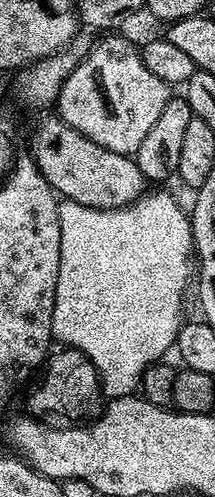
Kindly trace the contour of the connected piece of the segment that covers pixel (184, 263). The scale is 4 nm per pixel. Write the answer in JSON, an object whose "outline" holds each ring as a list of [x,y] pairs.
{"outline":[[[164,188],[157,189],[160,190],[157,194],[151,194],[151,192],[145,193],[143,196],[136,199],[135,202],[131,202],[129,206],[119,206],[116,210],[95,210],[89,206],[83,206],[77,202],[70,202],[67,200],[60,202],[60,263],[58,264],[58,284],[56,285],[56,303],[54,304],[54,316],[52,317],[52,336],[57,343],[62,342],[65,347],[71,348],[73,350],[80,350],[81,353],[88,357],[89,361],[92,362],[94,368],[97,370],[97,376],[100,382],[100,392],[105,399],[111,400],[114,398],[125,398],[134,393],[134,391],[143,383],[144,372],[149,366],[159,363],[160,358],[163,356],[167,350],[171,351],[176,344],[176,335],[179,334],[182,325],[182,317],[180,318],[180,313],[184,310],[184,289],[188,286],[188,277],[193,277],[194,274],[194,247],[192,245],[192,224],[189,215],[186,213],[182,207],[176,203],[176,198],[172,194],[167,194]]]}

